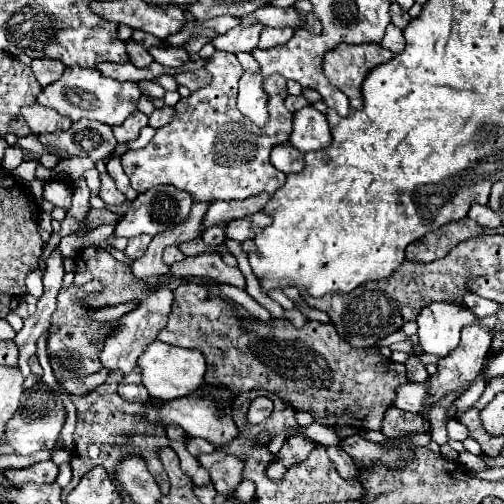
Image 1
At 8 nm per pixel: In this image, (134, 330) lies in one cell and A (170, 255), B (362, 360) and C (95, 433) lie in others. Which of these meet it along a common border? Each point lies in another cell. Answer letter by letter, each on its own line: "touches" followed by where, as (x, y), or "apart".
A: apart
B: touches (169, 312)
C: touches (118, 369)

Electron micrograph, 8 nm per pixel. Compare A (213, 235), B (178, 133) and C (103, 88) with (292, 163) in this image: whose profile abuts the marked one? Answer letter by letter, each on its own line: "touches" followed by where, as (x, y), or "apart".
A: apart
B: touches (271, 161)
C: apart

